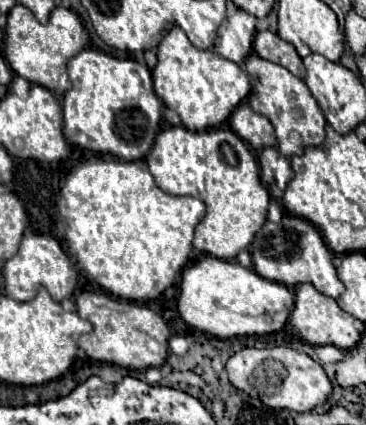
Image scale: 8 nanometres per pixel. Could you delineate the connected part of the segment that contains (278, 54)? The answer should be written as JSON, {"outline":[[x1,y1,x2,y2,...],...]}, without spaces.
{"outline":[[264,30,264,32,256,34,254,52,264,60,270,60,274,64,280,64,280,66,288,68,298,78,306,76,306,68,302,64,302,58,296,54,294,46,284,42,278,34,274,34,270,30]]}

